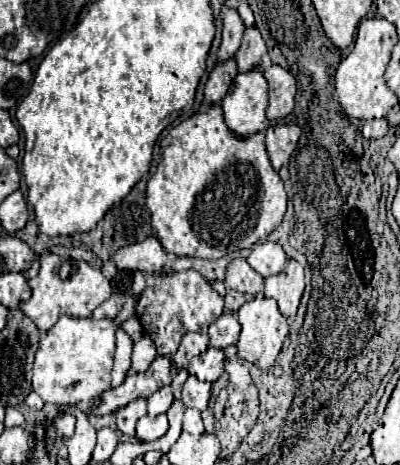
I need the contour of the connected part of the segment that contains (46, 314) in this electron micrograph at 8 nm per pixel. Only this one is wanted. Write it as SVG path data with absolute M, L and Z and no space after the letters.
M57 253L41 255L39 275L29 279L29 287L31 287L31 299L27 303L21 303L19 309L39 327L39 331L49 331L61 315L89 317L93 309L99 307L111 295L111 285L103 277L101 269L91 267L85 261L61 257Z

